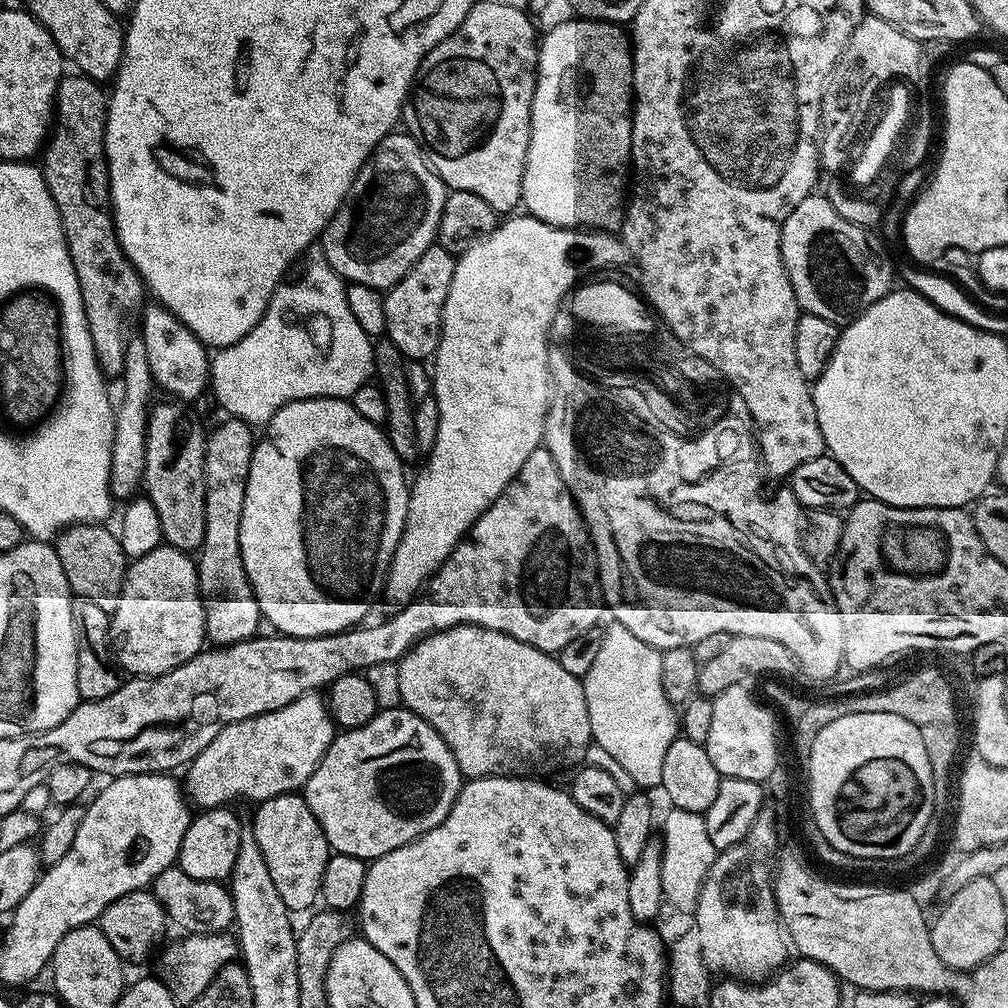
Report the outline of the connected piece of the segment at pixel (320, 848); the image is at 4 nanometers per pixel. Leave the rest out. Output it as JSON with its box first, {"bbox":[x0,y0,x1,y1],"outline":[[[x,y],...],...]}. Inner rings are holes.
{"bbox":[250,795,330,913],"outline":[[[303,795],[275,796],[259,801],[255,808],[250,827],[258,842],[258,850],[262,850],[262,858],[266,858],[270,878],[274,878],[278,894],[282,894],[282,902],[286,902],[293,913],[317,903],[322,870],[326,870],[330,849],[322,834],[322,826],[318,826],[318,818],[310,814],[310,806],[306,806]]]}

